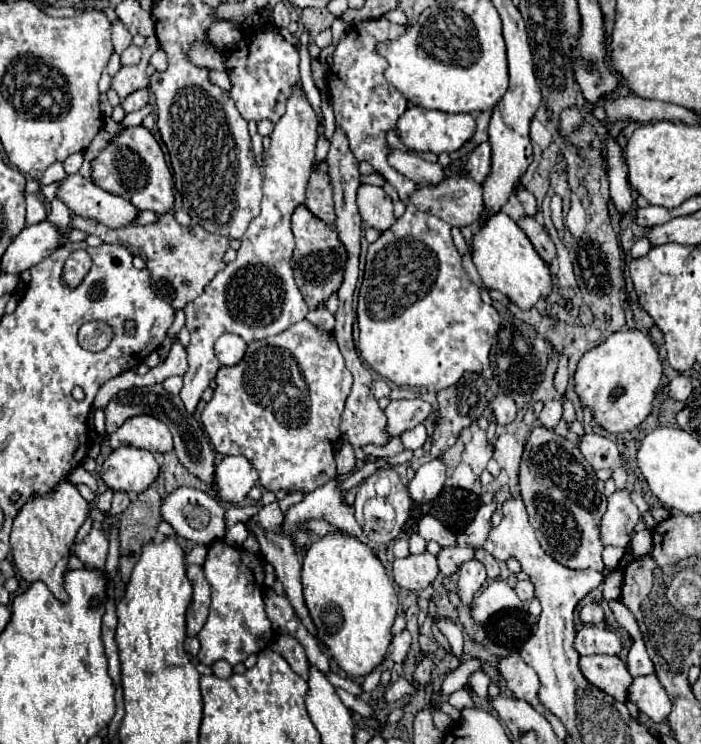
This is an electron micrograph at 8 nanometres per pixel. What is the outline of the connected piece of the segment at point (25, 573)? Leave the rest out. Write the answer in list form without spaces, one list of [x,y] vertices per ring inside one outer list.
[[[65,482],[55,490],[51,498],[35,498],[27,502],[13,522],[11,548],[13,548],[13,564],[19,576],[29,584],[41,580],[63,604],[69,598],[63,588],[69,556],[73,554],[71,550],[75,548],[75,536],[87,516],[89,516],[89,504],[73,484]]]

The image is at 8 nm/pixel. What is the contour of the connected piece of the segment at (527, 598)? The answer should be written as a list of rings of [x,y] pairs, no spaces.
[[[523,580],[523,582],[517,582],[517,586],[515,586],[515,592],[517,592],[517,596],[521,598],[521,602],[525,602],[525,604],[529,604],[531,600],[533,600],[533,584],[529,582],[529,580]]]

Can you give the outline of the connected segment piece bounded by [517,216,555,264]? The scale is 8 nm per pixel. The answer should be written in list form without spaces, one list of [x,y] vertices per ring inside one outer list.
[[[529,216],[519,218],[517,224],[519,224],[519,228],[529,236],[529,240],[531,240],[531,244],[535,246],[535,250],[539,252],[539,256],[541,256],[547,264],[551,264],[551,260],[555,258],[555,246],[553,246],[553,242],[551,242],[549,234],[545,232],[545,228],[543,228],[535,218],[529,218]]]

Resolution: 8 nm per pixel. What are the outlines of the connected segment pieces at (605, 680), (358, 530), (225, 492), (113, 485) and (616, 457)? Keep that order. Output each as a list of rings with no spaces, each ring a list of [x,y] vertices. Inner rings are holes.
[[[581,656],[579,668],[589,684],[613,696],[617,702],[627,700],[627,688],[633,678],[619,656]]]
[[[335,480],[309,492],[303,502],[291,506],[285,512],[283,526],[289,528],[295,524],[307,522],[311,518],[325,518],[327,522],[335,524],[337,528],[341,528],[347,534],[353,534],[357,538],[363,536],[363,528],[357,524],[357,520],[353,516],[353,508],[343,504],[343,494],[337,490]]]
[[[225,456],[217,464],[215,472],[215,492],[225,502],[243,500],[249,490],[257,484],[259,472],[245,456]]]
[[[121,446],[113,450],[111,456],[105,460],[101,474],[103,474],[103,482],[111,490],[139,494],[155,482],[159,474],[159,464],[155,456],[147,450]]]
[[[585,434],[581,438],[581,454],[595,470],[599,470],[599,468],[609,470],[611,478],[617,484],[617,490],[625,488],[627,470],[625,470],[623,458],[613,440],[605,438],[605,436],[597,436],[597,434]]]

